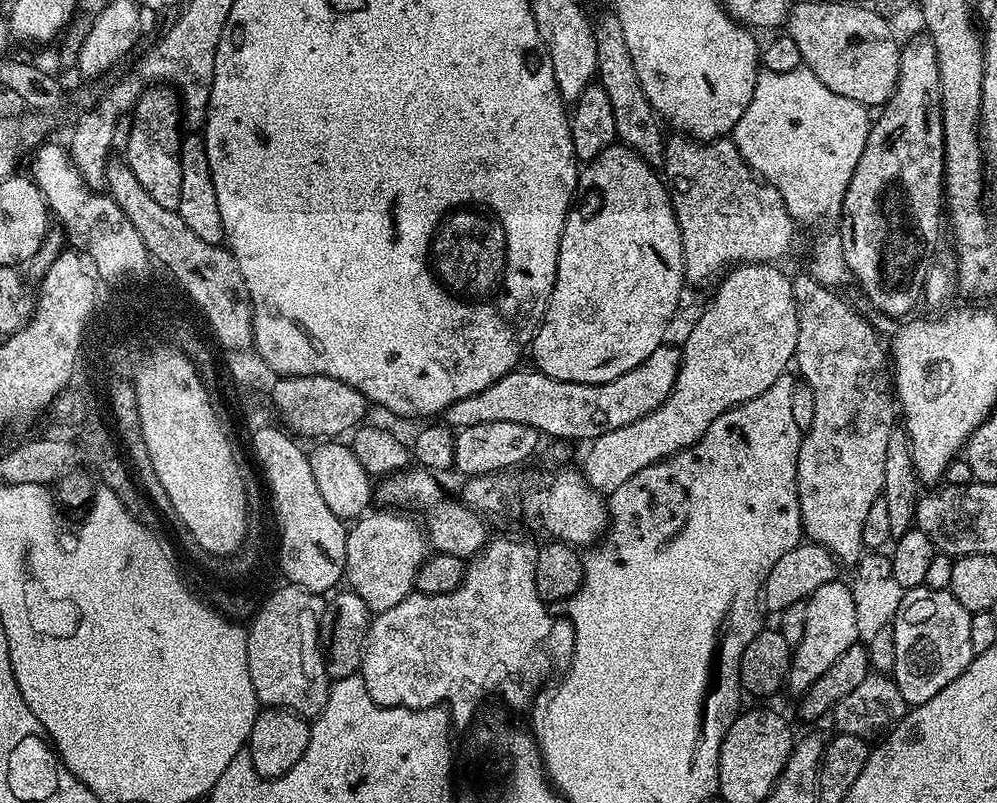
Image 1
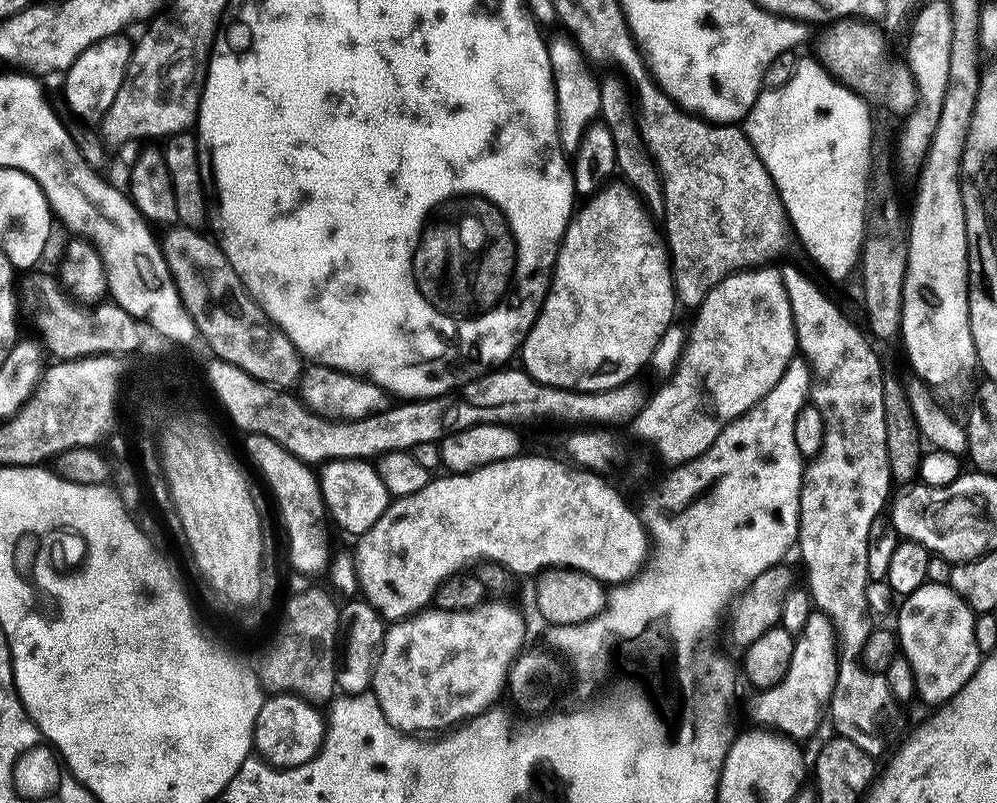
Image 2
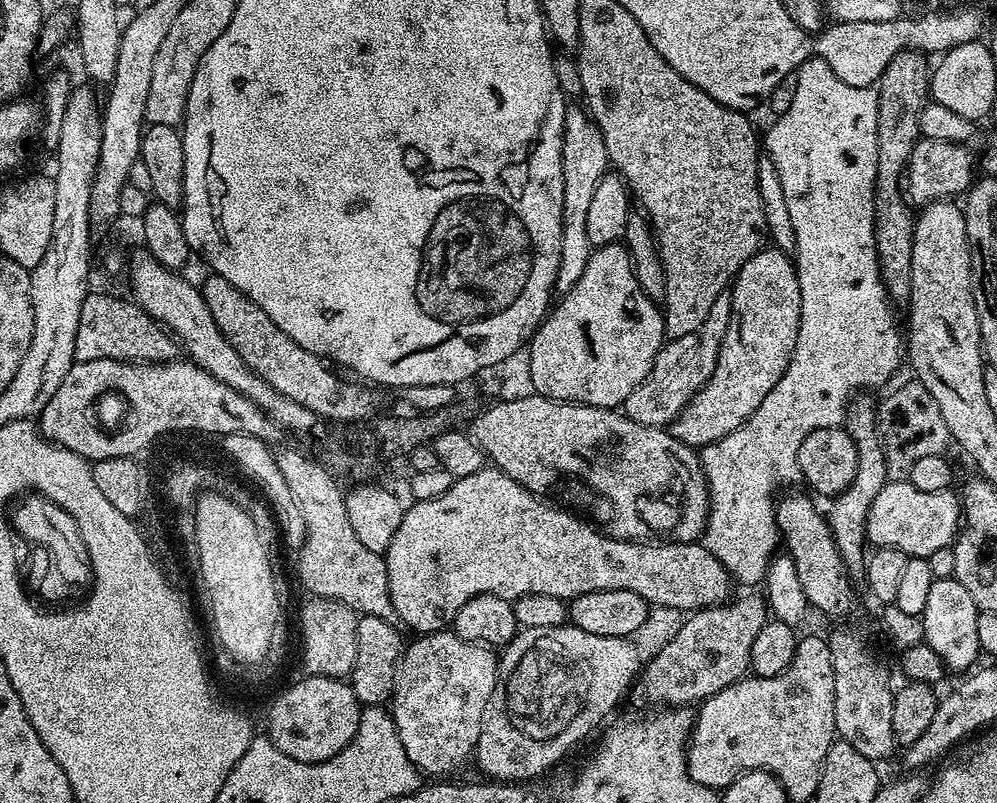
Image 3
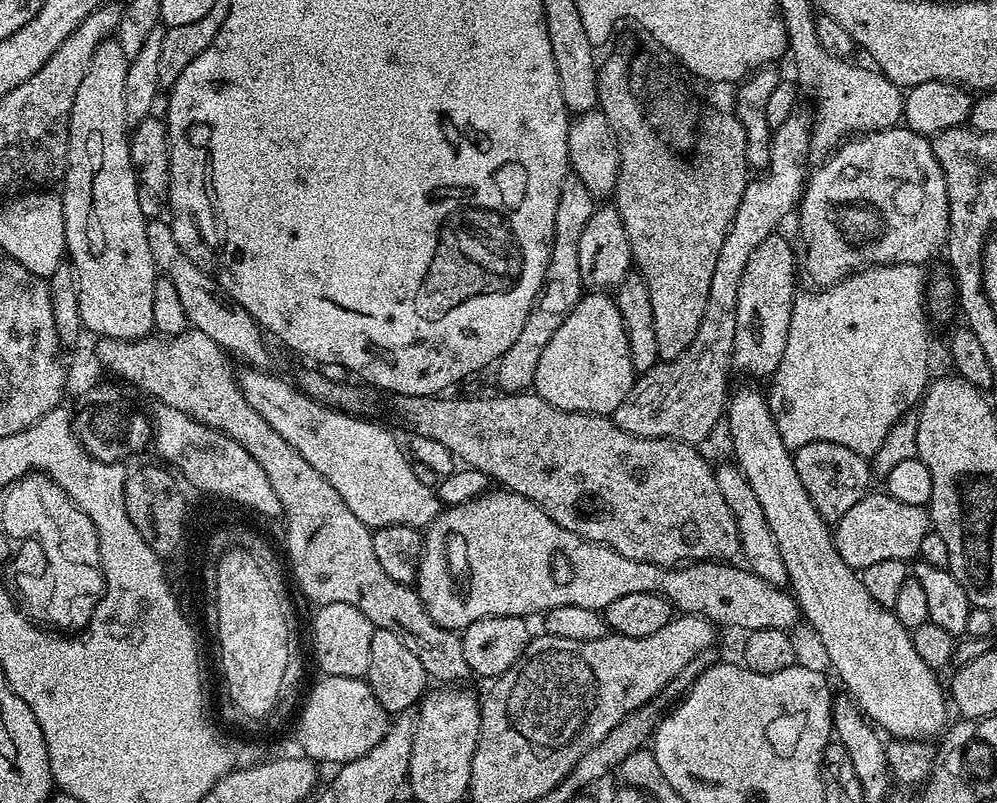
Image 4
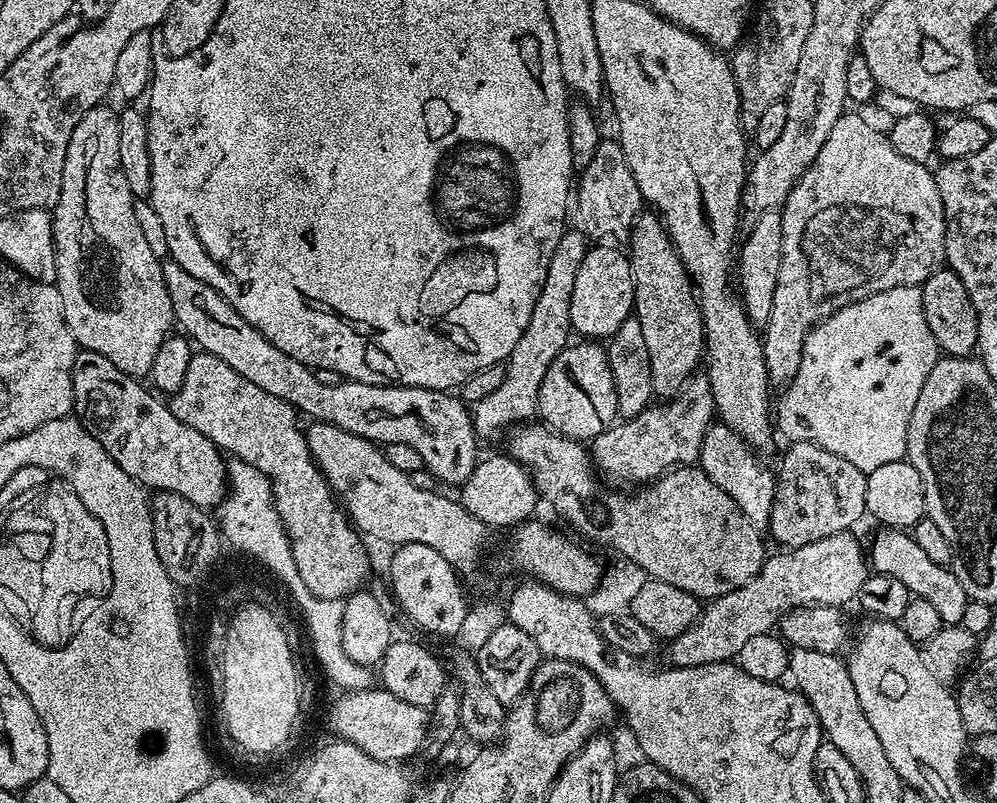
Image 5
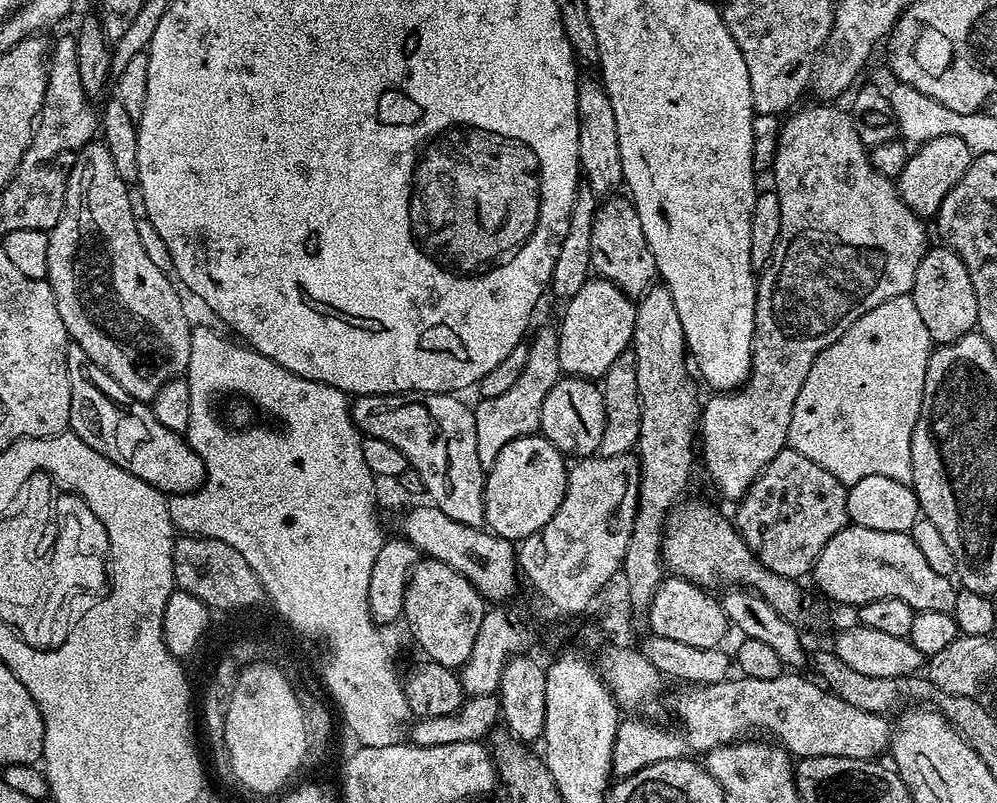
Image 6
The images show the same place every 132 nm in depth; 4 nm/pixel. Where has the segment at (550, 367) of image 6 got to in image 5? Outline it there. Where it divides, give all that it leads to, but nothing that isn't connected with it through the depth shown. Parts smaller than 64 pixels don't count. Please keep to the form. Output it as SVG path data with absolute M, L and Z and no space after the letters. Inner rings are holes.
M569 227L562 234L554 250L554 258L550 258L550 266L546 266L546 282L542 282L538 302L534 302L534 314L530 314L530 322L526 322L522 338L518 338L504 364L505 377L499 383L498 390L491 391L471 409L472 425L476 427L477 437L496 436L500 431L503 433L515 425L531 421L537 415L538 390L542 390L542 378L546 378L550 362L554 362L554 358L558 358L558 354L568 347L573 335L570 294L574 294L574 281L578 278L582 258L589 247L590 241L579 227Z

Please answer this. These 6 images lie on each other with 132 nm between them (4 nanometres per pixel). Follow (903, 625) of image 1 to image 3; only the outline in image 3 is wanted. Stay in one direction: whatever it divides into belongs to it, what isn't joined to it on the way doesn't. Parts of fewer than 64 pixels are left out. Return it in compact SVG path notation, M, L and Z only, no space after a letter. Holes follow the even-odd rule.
M955 578L933 580L930 586L930 594L926 597L922 619L924 624L923 643L930 646L930 650L937 656L945 669L952 671L953 668L956 674L960 674L965 670L971 669L977 663L977 661L975 662L976 656L979 657L981 655L980 647L978 646L978 609L974 598L970 598L970 593L966 591L966 586L962 586L962 582L958 582Z

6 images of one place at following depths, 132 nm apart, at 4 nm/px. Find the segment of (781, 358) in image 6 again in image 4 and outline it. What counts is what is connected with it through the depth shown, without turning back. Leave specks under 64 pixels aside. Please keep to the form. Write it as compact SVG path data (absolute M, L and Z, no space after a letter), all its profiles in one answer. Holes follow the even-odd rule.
M905 126L884 128L881 132L865 132L857 134L841 143L823 161L824 164L816 173L813 171L807 177L804 195L798 205L798 217L800 216L800 244L798 240L798 264L804 272L813 280L816 286L831 286L839 280L845 280L853 272L859 272L862 268L871 268L873 264L919 264L927 265L927 260L936 251L945 247L948 238L948 195L946 194L946 178L940 165L940 157L932 152L933 142L927 136L921 136ZM735 463L716 464L714 468L718 490L722 490L722 498L726 498L726 506L734 514L734 522L738 526L740 535L740 556L749 572L758 578L770 582L774 586L784 588L788 582L786 562L782 562L782 554L778 550L778 542L774 538L774 530L770 530L770 522L766 522L766 514L759 504L754 490L750 490L750 482L742 474L742 470Z

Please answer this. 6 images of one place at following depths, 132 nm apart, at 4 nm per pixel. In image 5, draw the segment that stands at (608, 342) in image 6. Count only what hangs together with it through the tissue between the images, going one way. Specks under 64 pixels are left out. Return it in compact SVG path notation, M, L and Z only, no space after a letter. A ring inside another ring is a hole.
M596 242L589 247L588 252L582 258L582 267L578 270L578 278L574 281L574 294L570 294L570 322L572 323L572 331L580 338L607 338L614 334L614 330L618 330L618 326L622 326L622 322L626 322L628 316L634 312L634 278L632 277L632 261L627 255L624 256L619 252L619 247L613 246L608 242Z

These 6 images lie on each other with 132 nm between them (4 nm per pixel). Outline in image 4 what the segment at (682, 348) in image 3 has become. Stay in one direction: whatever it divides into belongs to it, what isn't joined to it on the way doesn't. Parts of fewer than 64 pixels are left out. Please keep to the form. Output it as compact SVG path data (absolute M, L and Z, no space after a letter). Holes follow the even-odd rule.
M796 110L792 113L792 116L786 119L786 122L783 122L782 126L778 126L773 131L772 143L768 145L768 149L770 150L770 162L768 163L768 167L749 179L746 190L742 194L742 202L738 202L738 210L734 214L732 225L726 234L726 242L722 242L722 254L718 254L718 262L714 265L714 274L710 277L710 298L706 298L706 314L702 314L702 326L698 326L698 334L694 334L694 342L690 342L690 346L678 358L657 362L648 372L637 375L636 382L633 384L630 394L626 394L626 398L622 398L622 406L618 406L618 410L614 410L610 417L610 419L612 419L622 430L626 430L630 434L641 436L642 438L670 438L671 440L681 440L693 446L700 446L703 445L703 440L715 430L716 423L718 423L719 420L721 423L722 417L726 412L726 405L730 395L730 387L728 388L728 368L730 372L730 369L733 367L732 351L734 350L734 326L736 325L736 315L738 314L738 286L742 282L742 273L746 270L746 262L750 262L750 254L754 254L754 250L758 250L759 244L766 242L766 238L777 235L779 228L776 227L778 227L791 212L793 215L793 213L797 211L800 198L804 195L806 173L809 171L808 156L810 157L810 153L812 152L813 123L813 117L809 115L809 113L807 116L807 114L801 112L801 110Z

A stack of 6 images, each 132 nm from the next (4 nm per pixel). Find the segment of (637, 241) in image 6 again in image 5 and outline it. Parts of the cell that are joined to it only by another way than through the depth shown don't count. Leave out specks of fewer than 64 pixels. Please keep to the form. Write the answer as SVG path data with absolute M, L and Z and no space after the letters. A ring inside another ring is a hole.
M603 139L595 150L593 160L580 173L574 188L574 216L580 219L580 231L592 242L627 241L636 217L641 215L643 204L638 182L630 171L619 141Z

